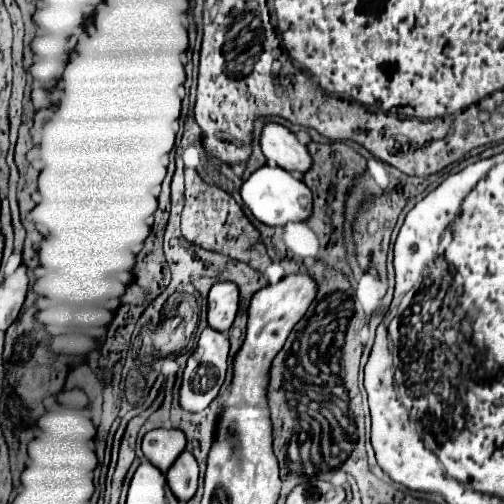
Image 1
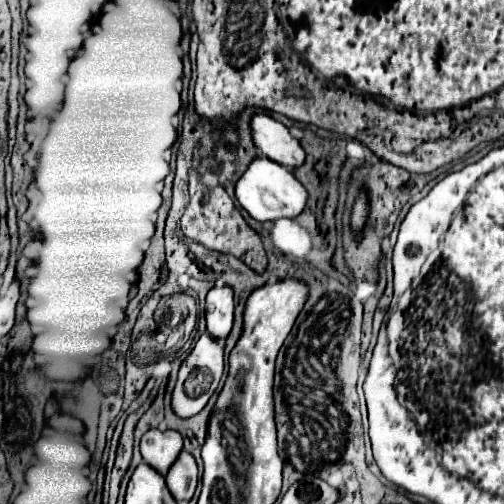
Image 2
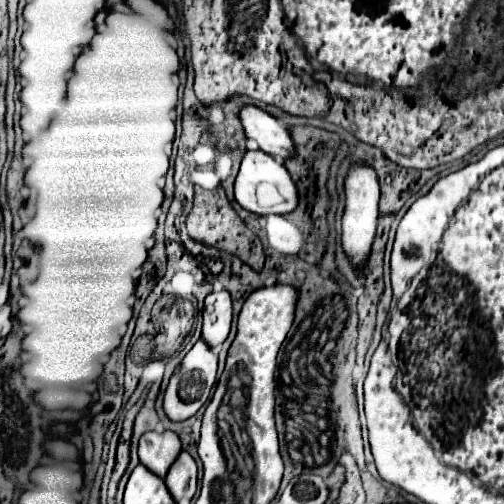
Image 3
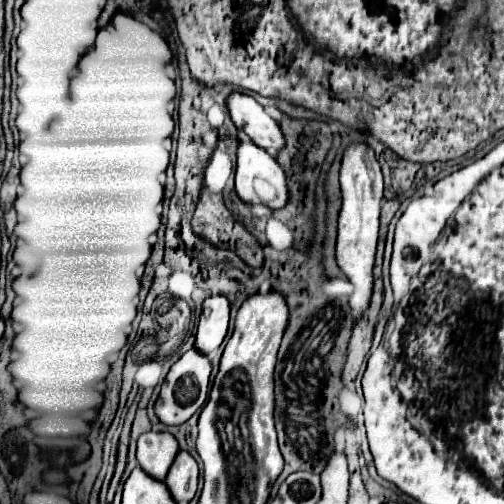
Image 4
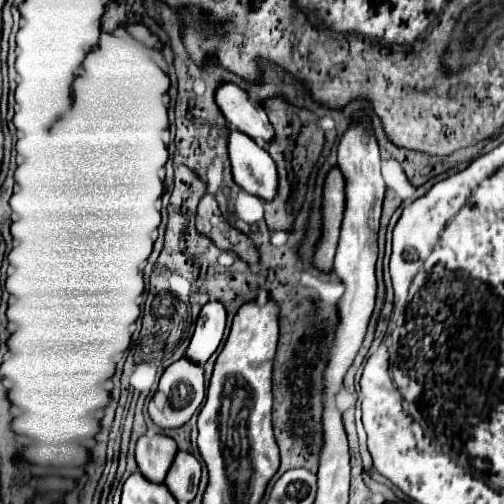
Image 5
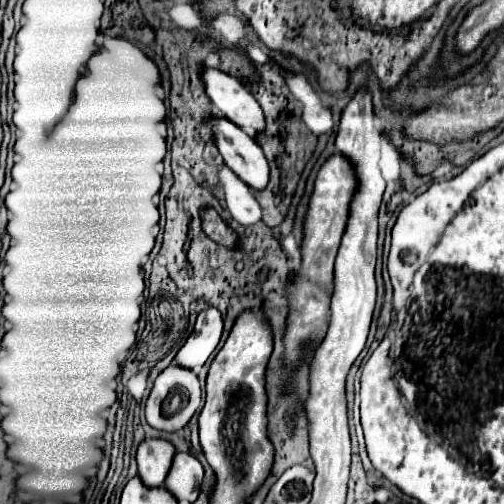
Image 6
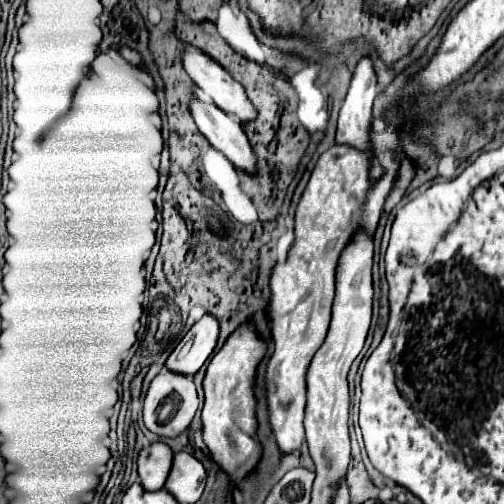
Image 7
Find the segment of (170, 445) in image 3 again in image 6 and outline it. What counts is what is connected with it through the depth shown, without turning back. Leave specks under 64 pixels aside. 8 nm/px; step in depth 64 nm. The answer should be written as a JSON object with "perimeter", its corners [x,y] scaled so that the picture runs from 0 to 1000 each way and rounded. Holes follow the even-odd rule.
{"perimeter":[[[286,869],[270,893],[274,944],[286,952],[286,960],[321,964],[341,925],[345,901],[349,889],[341,885],[341,877],[321,869]]]}

